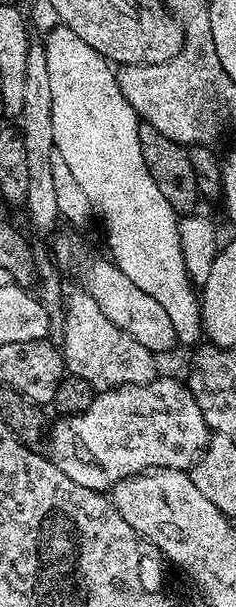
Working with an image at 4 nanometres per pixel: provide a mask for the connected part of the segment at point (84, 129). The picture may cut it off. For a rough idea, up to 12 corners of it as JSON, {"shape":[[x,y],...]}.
{"shape":[[61,26],[44,47],[54,147],[109,259],[204,336],[180,216],[144,166],[111,61]]}

